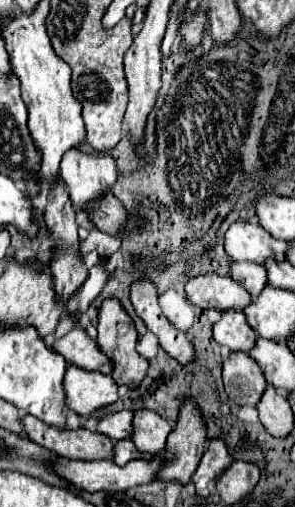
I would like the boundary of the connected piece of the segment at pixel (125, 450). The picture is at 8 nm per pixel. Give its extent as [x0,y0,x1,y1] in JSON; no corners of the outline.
[112,439,146,465]

